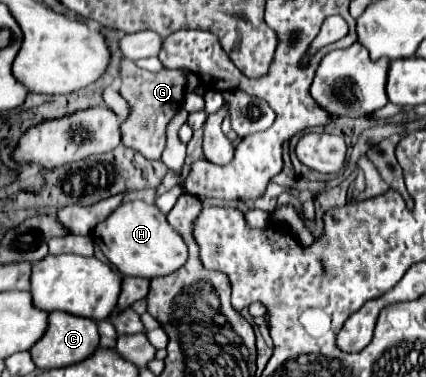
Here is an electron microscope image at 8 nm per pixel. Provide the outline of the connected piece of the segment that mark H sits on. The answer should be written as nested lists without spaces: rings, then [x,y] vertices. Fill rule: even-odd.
[[[131,200],[117,206],[117,210],[113,210],[113,214],[93,230],[93,240],[123,276],[141,276],[151,280],[171,274],[187,260],[183,238],[167,224],[165,214],[155,204],[145,204],[143,200]]]

